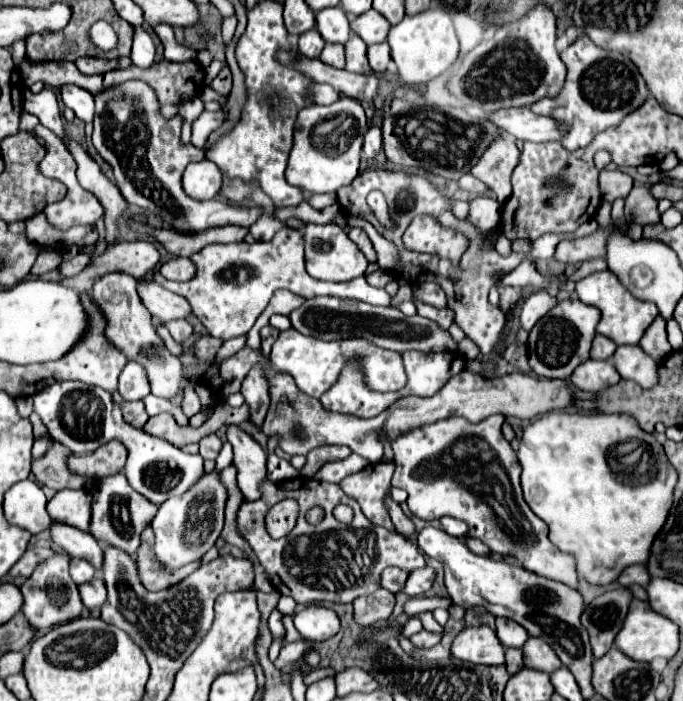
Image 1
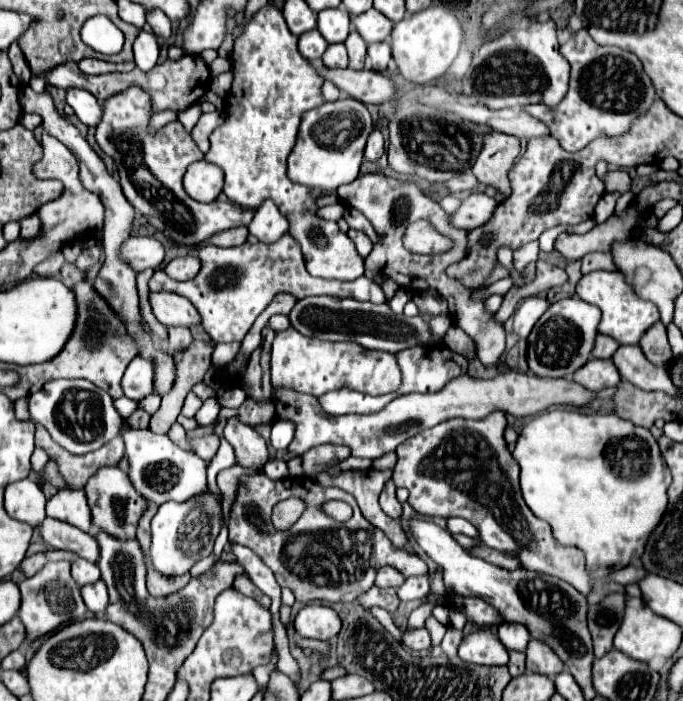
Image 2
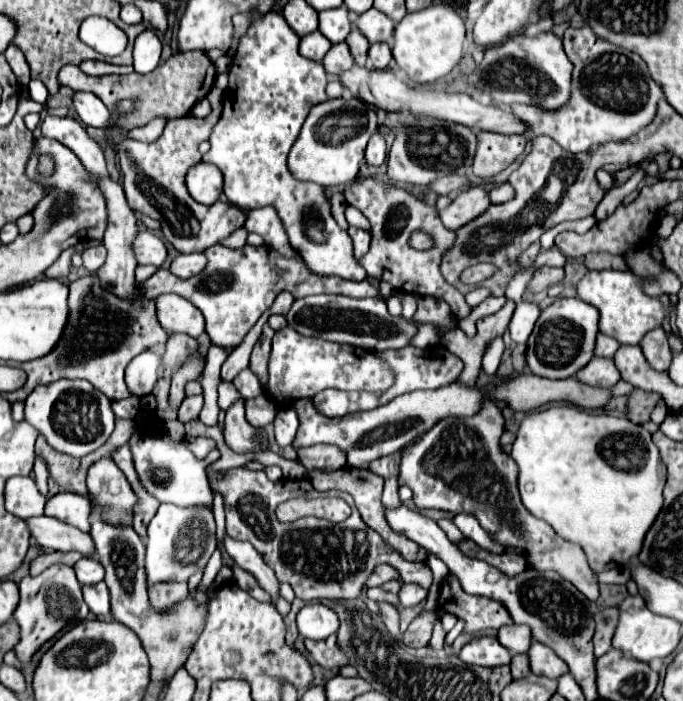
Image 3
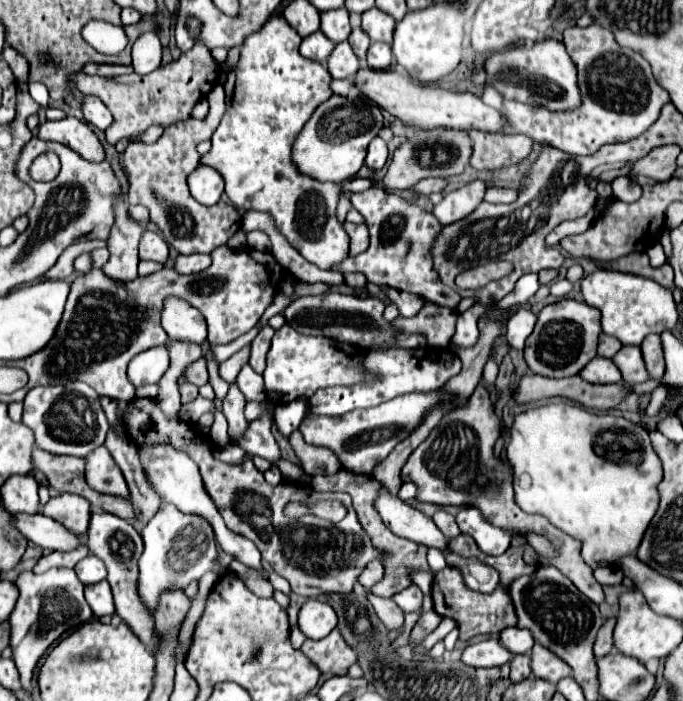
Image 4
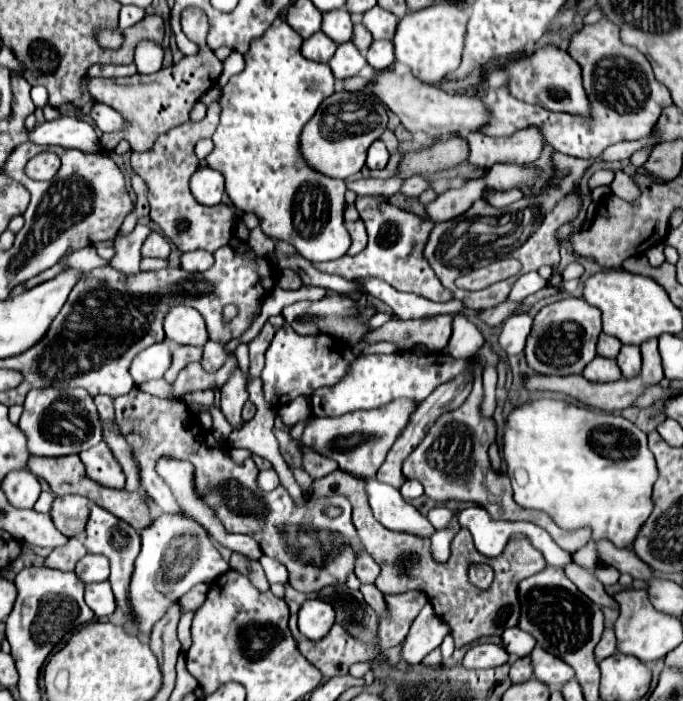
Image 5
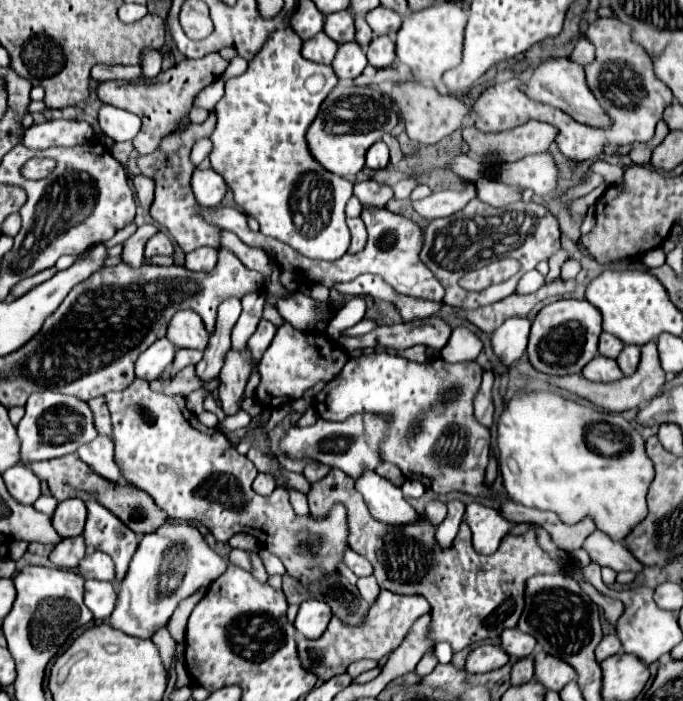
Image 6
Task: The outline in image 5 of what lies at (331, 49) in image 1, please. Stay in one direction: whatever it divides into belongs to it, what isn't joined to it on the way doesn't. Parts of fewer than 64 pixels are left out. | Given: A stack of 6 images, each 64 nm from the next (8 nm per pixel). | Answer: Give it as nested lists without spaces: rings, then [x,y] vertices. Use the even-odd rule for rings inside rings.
[[[344,42],[344,44],[338,44],[338,50],[328,64],[334,76],[338,80],[344,80],[344,78],[356,76],[366,66],[366,58],[352,42]]]

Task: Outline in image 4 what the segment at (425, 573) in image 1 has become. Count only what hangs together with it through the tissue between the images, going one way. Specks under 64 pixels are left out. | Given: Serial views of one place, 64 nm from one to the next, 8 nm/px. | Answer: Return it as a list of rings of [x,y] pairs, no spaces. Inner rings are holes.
[[[410,586],[410,588],[406,588],[406,590],[402,590],[402,592],[398,592],[398,594],[392,596],[392,600],[406,614],[418,612],[422,608],[422,598],[424,598],[424,594],[422,594],[422,590],[418,586]]]

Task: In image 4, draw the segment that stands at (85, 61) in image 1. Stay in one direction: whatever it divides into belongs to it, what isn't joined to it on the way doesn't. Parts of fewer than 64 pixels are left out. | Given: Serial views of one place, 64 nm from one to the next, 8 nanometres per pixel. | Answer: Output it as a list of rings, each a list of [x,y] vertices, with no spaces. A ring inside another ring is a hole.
[[[86,64],[84,72],[86,74],[96,74],[96,76],[106,76],[106,78],[114,78],[114,76],[130,74],[130,72],[134,72],[134,68],[132,66],[112,66],[112,64]]]

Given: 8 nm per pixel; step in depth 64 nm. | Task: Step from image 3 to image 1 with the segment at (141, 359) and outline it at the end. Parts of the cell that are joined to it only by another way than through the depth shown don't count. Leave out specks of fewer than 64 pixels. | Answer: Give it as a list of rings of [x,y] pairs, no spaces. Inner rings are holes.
[[[128,362],[126,368],[120,374],[120,384],[118,392],[122,394],[124,400],[144,400],[150,394],[150,384],[148,384],[148,374],[144,372],[142,364]]]

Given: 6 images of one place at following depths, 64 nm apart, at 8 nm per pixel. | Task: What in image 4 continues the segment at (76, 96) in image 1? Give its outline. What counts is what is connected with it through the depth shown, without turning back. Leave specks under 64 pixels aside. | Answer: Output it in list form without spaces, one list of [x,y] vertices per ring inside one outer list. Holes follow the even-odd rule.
[[[84,96],[82,110],[84,110],[86,122],[94,124],[100,130],[106,130],[112,124],[112,112],[108,112],[104,102],[100,102],[100,98],[96,96]]]

